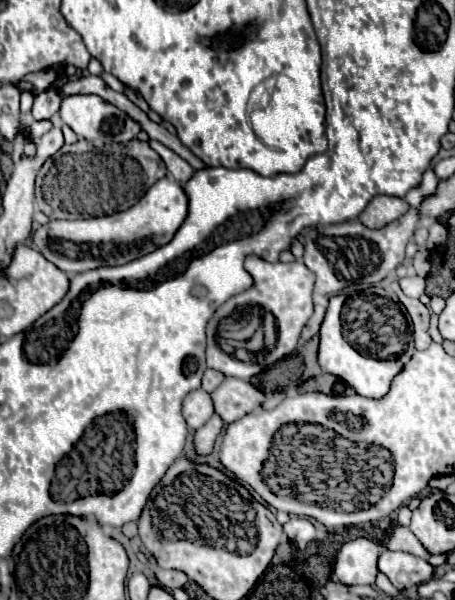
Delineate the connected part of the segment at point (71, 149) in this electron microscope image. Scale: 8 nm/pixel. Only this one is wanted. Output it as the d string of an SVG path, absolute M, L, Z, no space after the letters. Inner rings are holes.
M80 139L74 145L64 145L42 165L36 197L44 201L42 211L50 219L90 219L130 209L162 177L166 177L166 165L148 143L132 139L128 145L96 147Z

